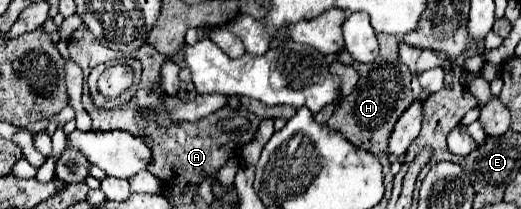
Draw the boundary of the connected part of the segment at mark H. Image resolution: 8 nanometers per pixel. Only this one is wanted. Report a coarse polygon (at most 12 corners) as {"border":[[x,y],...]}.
{"border":[[377,37],[327,125],[381,155],[413,103],[397,37]]}

